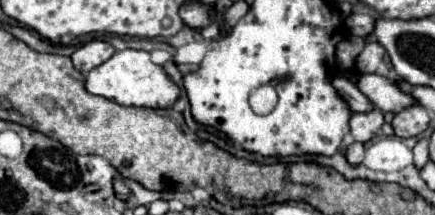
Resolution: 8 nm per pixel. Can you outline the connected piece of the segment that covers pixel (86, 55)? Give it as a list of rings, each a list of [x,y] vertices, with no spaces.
[[[89,41],[81,49],[77,49],[71,55],[71,59],[73,59],[73,65],[75,65],[77,71],[87,73],[87,71],[95,69],[97,65],[105,63],[113,53],[115,53],[115,49],[113,49],[111,43],[107,43],[107,41]]]

